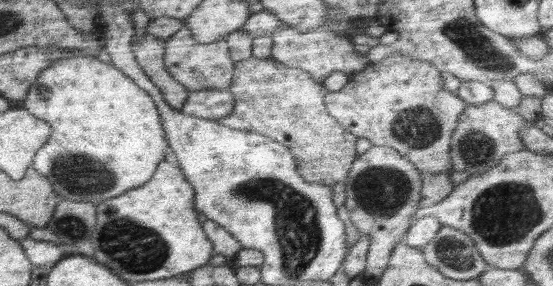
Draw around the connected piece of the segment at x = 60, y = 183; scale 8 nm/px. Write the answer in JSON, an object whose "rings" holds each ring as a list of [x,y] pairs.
{"rings":[[[65,57],[47,65],[31,83],[23,107],[51,125],[51,137],[30,167],[47,177],[64,200],[97,204],[119,197],[147,183],[159,163],[171,157],[151,95],[98,57]]]}

